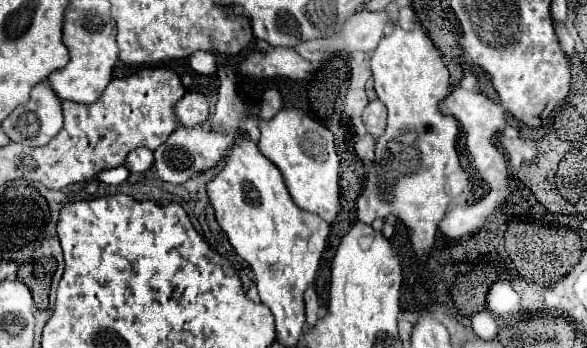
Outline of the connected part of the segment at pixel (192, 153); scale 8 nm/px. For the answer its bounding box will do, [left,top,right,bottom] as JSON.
[154,66,248,184]

